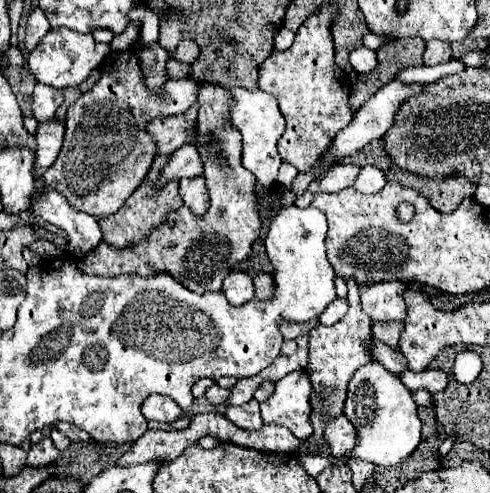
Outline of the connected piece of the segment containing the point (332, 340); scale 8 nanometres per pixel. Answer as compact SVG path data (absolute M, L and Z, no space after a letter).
M349 280L347 286L349 286L347 314L339 322L335 322L333 326L319 324L309 332L309 362L305 366L305 372L309 374L311 388L313 388L311 390L313 434L309 438L305 438L303 442L325 458L333 458L331 448L329 448L329 444L325 444L325 438L323 438L325 424L329 424L329 420L335 420L337 416L343 414L345 400L347 400L347 386L349 386L353 372L373 360L371 358L371 338L373 338L371 324L373 324L373 320L361 310L357 284L353 284L353 280Z

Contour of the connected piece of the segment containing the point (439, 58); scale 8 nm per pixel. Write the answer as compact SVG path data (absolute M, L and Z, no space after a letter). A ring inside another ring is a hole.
M429 40L425 54L423 54L423 64L433 66L433 64L447 62L447 60L449 60L449 44L441 40Z

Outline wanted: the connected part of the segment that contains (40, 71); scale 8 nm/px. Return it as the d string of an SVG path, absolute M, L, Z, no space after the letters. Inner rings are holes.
M57 28L57 30L47 32L47 36L29 54L27 62L29 62L31 74L39 82L61 90L61 88L79 86L81 82L85 82L91 70L95 70L109 56L109 52L111 52L109 46L95 42L91 34L77 34L69 28Z

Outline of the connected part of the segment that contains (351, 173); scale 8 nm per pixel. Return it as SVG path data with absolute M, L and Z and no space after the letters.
M335 164L325 176L313 180L309 184L309 190L313 194L317 192L341 192L343 188L349 188L359 172L359 166L353 164Z

